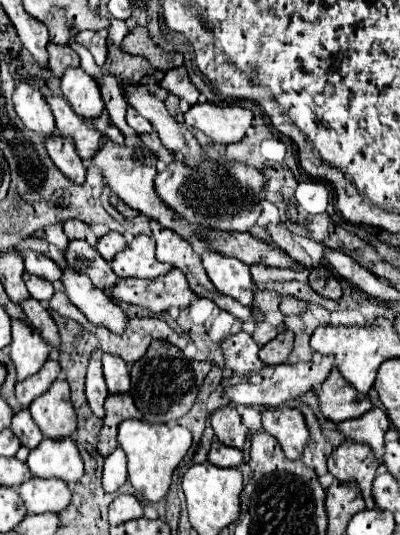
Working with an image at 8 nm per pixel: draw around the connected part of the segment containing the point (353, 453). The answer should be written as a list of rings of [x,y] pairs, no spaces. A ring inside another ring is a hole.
[[[345,441],[341,447],[337,447],[329,457],[329,473],[343,483],[357,483],[357,487],[363,493],[367,509],[373,509],[373,497],[371,497],[371,483],[377,475],[379,461],[373,457],[371,449],[361,443]]]

